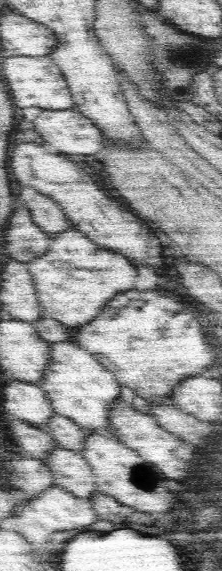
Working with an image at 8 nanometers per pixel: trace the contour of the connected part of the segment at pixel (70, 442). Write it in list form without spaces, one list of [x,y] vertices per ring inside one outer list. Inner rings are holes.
[[[53,413],[53,416],[47,421],[44,426],[50,431],[51,436],[57,441],[59,447],[69,450],[81,451],[85,439],[95,433],[106,433],[105,429],[82,429],[76,425],[74,421],[67,417],[61,416],[58,413]]]

